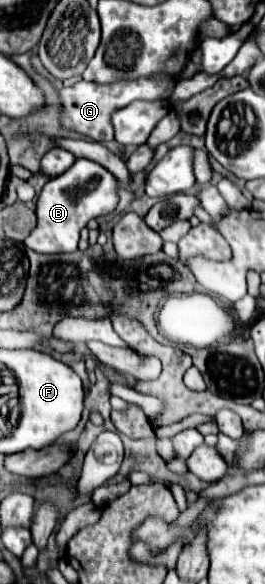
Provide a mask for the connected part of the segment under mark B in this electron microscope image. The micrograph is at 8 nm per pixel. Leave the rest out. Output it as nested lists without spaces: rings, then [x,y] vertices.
[[[76,160],[64,174],[50,178],[42,188],[36,204],[38,224],[24,240],[26,248],[40,252],[40,254],[58,254],[58,252],[76,252],[80,230],[86,226],[88,220],[96,216],[110,214],[118,204],[116,194],[116,180],[114,176],[96,162],[90,160]]]

